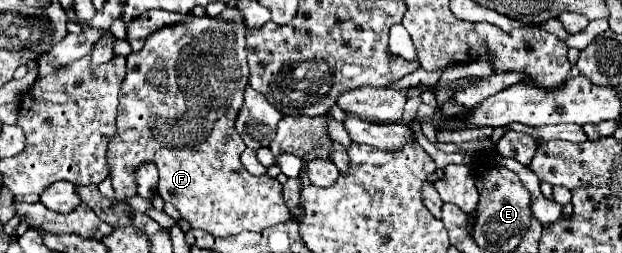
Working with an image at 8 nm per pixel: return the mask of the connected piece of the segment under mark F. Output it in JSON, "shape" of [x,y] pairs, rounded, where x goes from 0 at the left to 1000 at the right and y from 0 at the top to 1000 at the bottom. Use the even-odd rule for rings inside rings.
{"shape":[[[309,63],[302,95],[286,95],[286,103],[267,103],[248,134],[241,134],[241,150],[235,158],[235,182],[225,206],[209,213],[203,237],[203,308],[196,324],[193,348],[193,419],[190,419],[190,466],[186,466],[186,506],[190,522],[183,530],[183,545],[174,569],[174,648],[177,648],[177,696],[180,696],[180,735],[183,735],[183,783],[186,791],[206,791],[212,775],[212,688],[222,656],[228,648],[251,648],[254,680],[257,680],[257,775],[264,783],[264,798],[273,798],[283,814],[283,830],[293,846],[296,870],[302,870],[309,885],[309,901],[322,901],[338,917],[341,933],[373,933],[383,925],[389,909],[405,909],[405,917],[421,917],[431,893],[450,885],[457,870],[466,870],[466,838],[453,791],[450,743],[453,727],[444,708],[426,688],[424,696],[405,696],[386,640],[386,617],[392,601],[392,561],[386,545],[386,530],[376,506],[383,435],[389,419],[392,395],[392,348],[399,340],[399,253],[395,253],[395,103],[389,87],[373,95],[373,87],[360,87],[350,71],[338,71],[338,63]]]}

